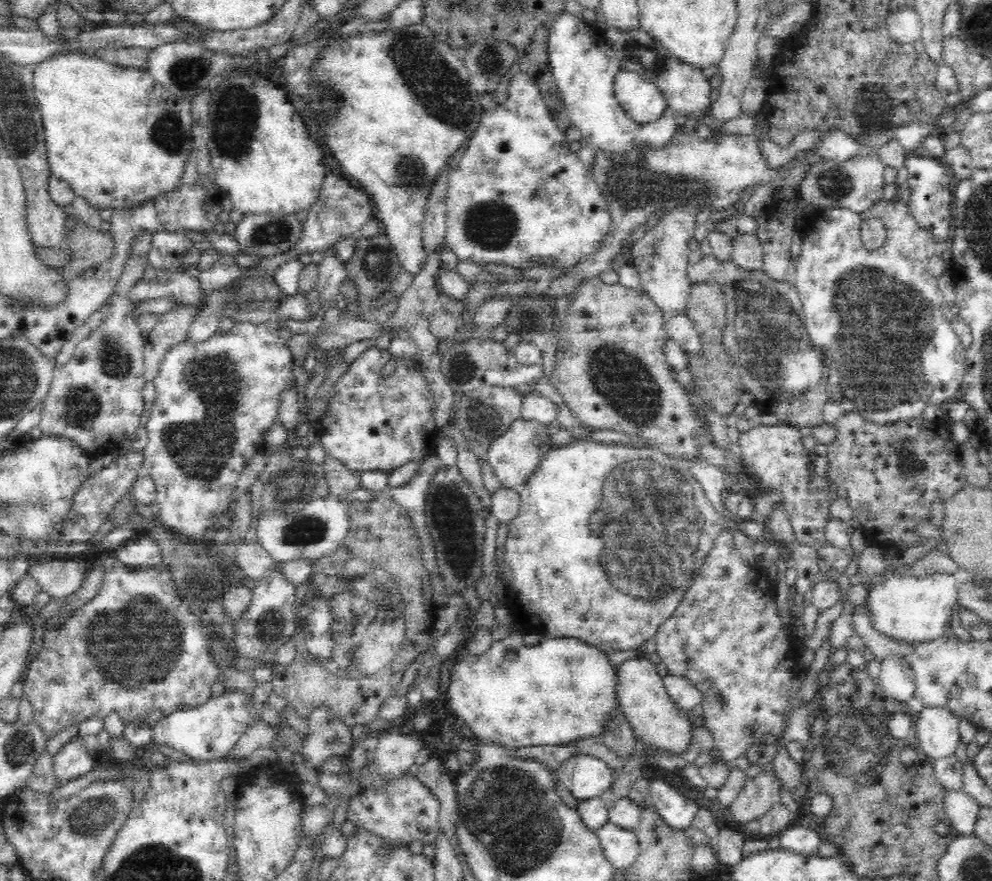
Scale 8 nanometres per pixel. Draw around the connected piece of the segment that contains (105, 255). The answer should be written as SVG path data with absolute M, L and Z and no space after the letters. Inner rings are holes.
M79 222L71 236L67 235L67 248L70 248L74 255L71 263L62 270L68 279L79 277L90 266L98 268L115 253L116 240L111 231L90 229Z

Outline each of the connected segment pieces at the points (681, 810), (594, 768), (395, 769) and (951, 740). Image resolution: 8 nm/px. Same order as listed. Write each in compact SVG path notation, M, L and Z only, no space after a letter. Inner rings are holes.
M650 779L647 798L654 812L668 826L684 829L690 826L699 809L696 800L683 796L666 780Z
M574 754L556 770L559 782L579 800L603 795L616 774L612 766L592 754Z
M425 731L418 733L382 732L375 753L376 761L381 768L391 774L404 775L406 770L415 763L421 750L428 749Z
M924 705L924 708L918 712L918 720L912 724L916 746L930 758L949 756L948 754L954 753L960 739L957 716L958 714L949 708Z

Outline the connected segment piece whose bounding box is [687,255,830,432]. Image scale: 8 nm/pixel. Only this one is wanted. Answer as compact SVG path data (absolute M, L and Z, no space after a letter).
M706 255L693 267L687 268L691 283L714 284L725 294L724 326L720 334L720 343L739 370L739 377L748 391L757 401L768 401L770 414L775 414L780 424L798 427L806 432L813 426L824 423L822 410L829 400L824 387L827 382L827 370L821 362L821 354L809 334L804 330L803 304L795 287L785 281L773 280L763 269L748 272L731 260L717 263L712 255Z

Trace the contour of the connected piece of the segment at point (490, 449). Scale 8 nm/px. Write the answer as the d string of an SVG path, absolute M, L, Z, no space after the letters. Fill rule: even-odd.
M520 418L512 420L504 432L500 432L498 436L494 436L492 440L484 444L487 448L486 461L492 467L494 476L498 478L501 487L518 489L525 483L538 465L539 457L550 448L546 443L547 433L544 425Z

